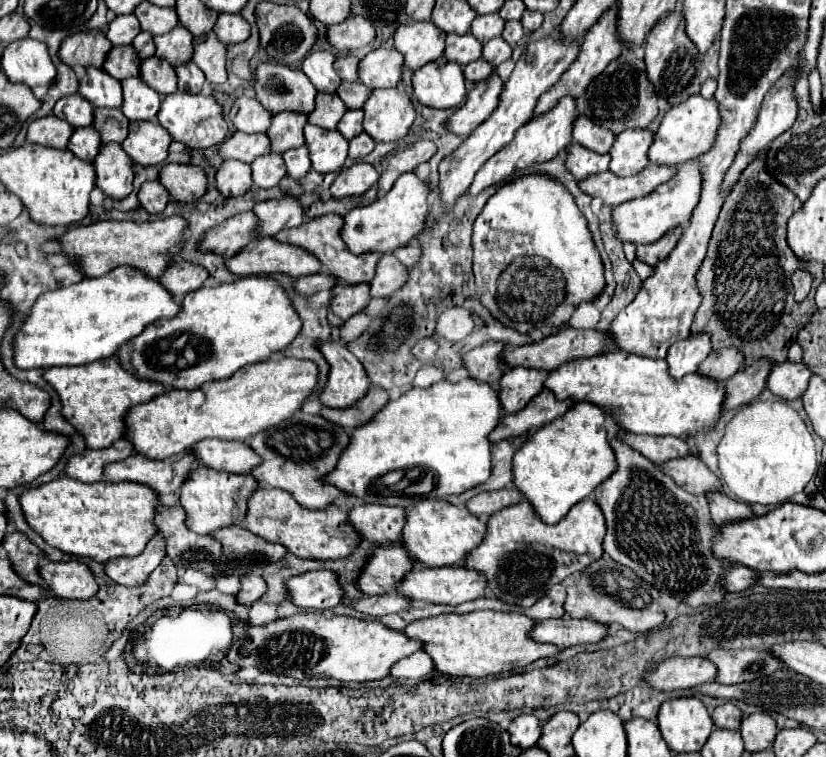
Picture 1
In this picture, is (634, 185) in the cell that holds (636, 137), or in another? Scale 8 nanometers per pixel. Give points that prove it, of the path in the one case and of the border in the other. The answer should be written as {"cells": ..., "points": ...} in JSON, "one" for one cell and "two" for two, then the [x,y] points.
{"cells":"two","points":[[609,171],[613,172],[613,174],[616,174],[617,176],[629,177],[638,174],[639,172],[641,172],[641,170],[644,170],[650,163]]}

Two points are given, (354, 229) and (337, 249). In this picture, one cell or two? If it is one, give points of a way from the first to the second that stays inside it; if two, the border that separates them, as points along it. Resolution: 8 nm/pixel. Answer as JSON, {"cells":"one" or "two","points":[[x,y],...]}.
{"cells":"two","points":[[344,216],[341,236],[353,254],[365,252],[384,253]]}

